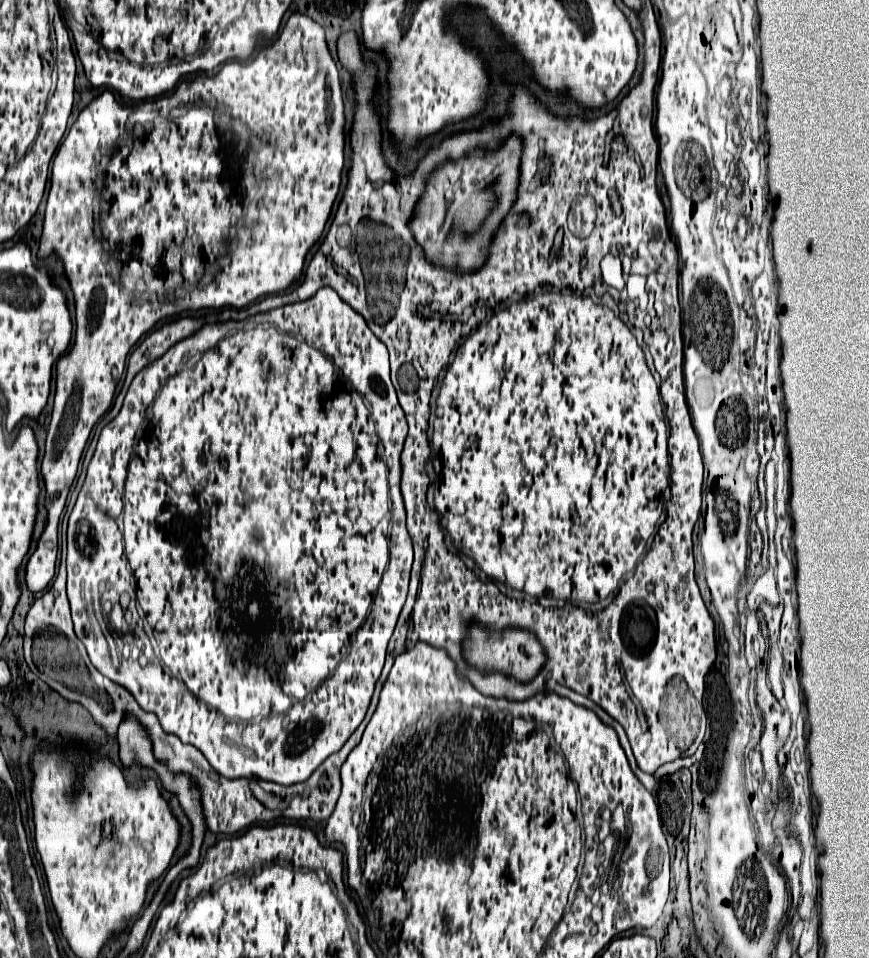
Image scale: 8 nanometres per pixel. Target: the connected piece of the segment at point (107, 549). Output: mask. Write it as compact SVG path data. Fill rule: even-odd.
M320 288L312 298L304 302L260 312L240 322L228 320L204 324L182 342L176 342L164 356L148 364L132 380L120 414L102 430L98 438L96 452L88 464L84 486L68 520L68 600L74 632L86 646L92 664L106 678L124 686L136 698L142 710L156 714L164 732L176 734L184 744L196 746L220 776L254 776L282 786L292 786L308 780L310 774L330 754L338 752L344 746L350 734L364 720L374 684L380 678L384 666L386 646L406 602L414 558L400 490L400 452L407 434L408 424L404 410L398 404L396 390L390 380L386 346L372 334L364 318L332 288ZM122 512L124 530L120 530L116 524L116 518ZM137 607L142 608L146 614L145 624L138 615Z

